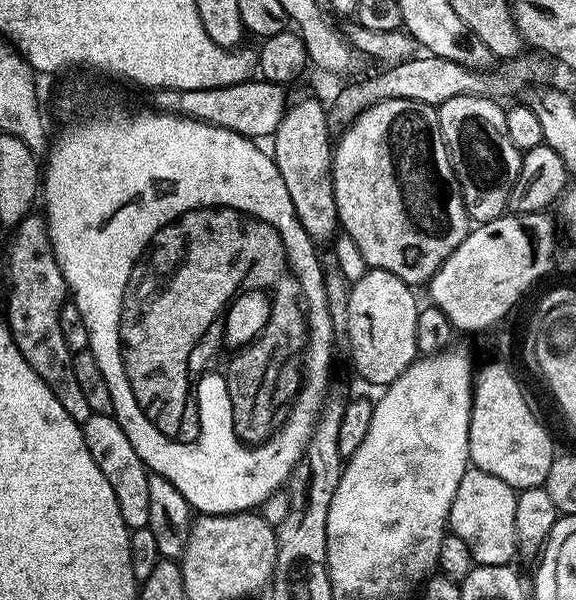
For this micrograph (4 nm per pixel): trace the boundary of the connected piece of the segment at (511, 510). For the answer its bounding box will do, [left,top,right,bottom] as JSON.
[449,468,521,566]

